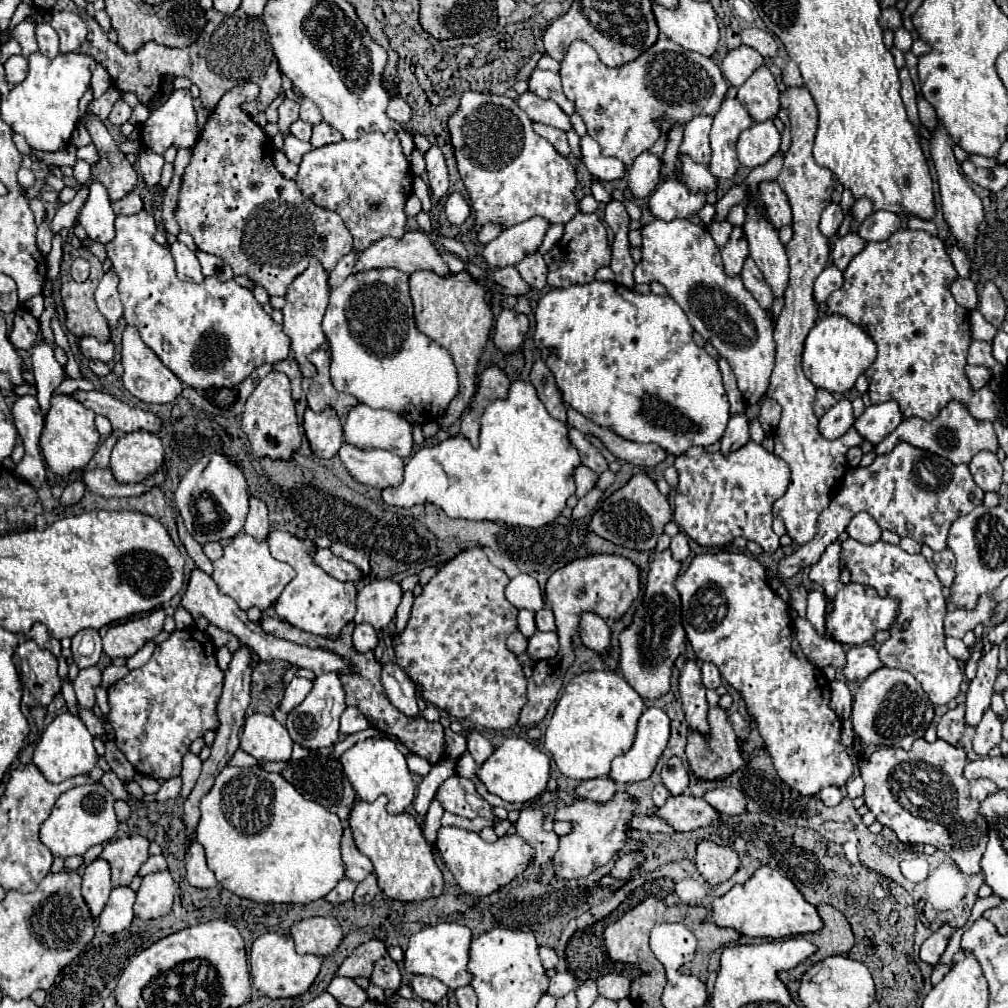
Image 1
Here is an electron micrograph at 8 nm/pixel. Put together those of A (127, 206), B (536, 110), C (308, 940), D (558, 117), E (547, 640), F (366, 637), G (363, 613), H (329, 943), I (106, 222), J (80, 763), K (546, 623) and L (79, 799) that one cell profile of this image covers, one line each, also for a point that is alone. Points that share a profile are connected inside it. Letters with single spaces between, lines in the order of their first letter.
A
B D
C H
E
F
G
I
J
K
L

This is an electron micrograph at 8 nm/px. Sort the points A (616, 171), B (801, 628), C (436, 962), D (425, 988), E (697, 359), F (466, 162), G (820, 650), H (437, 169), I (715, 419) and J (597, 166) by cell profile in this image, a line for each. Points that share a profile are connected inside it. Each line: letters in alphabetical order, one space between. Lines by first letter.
A J
B G
C
D
E I
F
H

